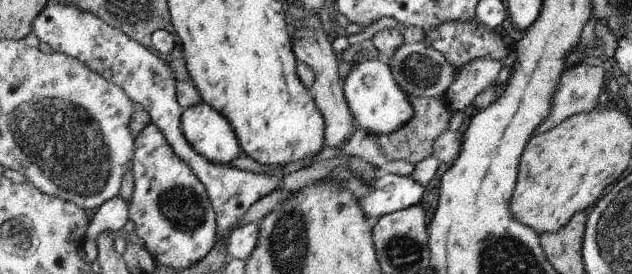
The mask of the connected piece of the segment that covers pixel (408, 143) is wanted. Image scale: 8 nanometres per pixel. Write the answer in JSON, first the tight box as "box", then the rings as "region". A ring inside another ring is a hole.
{"box":[377,95,453,166],"region":[[[407,95],[409,101],[413,105],[414,116],[413,120],[409,124],[404,125],[402,129],[398,131],[392,131],[392,133],[380,133],[377,136],[378,145],[384,153],[387,161],[410,159],[410,151],[412,151],[412,157],[414,157],[414,166],[417,166],[419,162],[426,160],[433,155],[433,145],[437,141],[438,137],[445,133],[449,129],[450,119],[453,115],[453,111],[450,110],[445,96],[439,98],[416,98],[414,95]]]}

